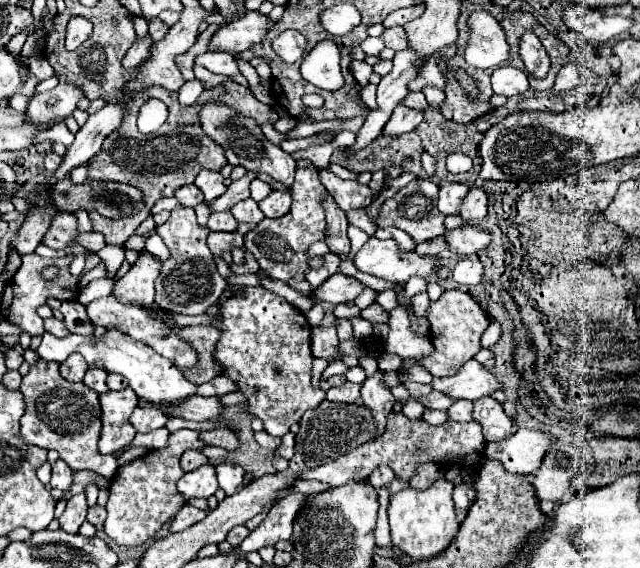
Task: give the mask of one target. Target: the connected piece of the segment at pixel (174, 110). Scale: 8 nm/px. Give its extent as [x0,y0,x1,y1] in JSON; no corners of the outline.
[89,87,225,205]

